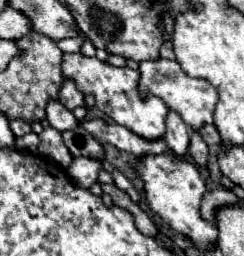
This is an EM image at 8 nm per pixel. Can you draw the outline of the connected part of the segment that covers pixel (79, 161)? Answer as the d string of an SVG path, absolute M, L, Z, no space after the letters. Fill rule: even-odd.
M74 157L72 165L68 167L68 177L72 179L72 183L76 183L78 187L88 189L92 183L98 181L98 171L102 169L102 165L94 159L88 157Z

